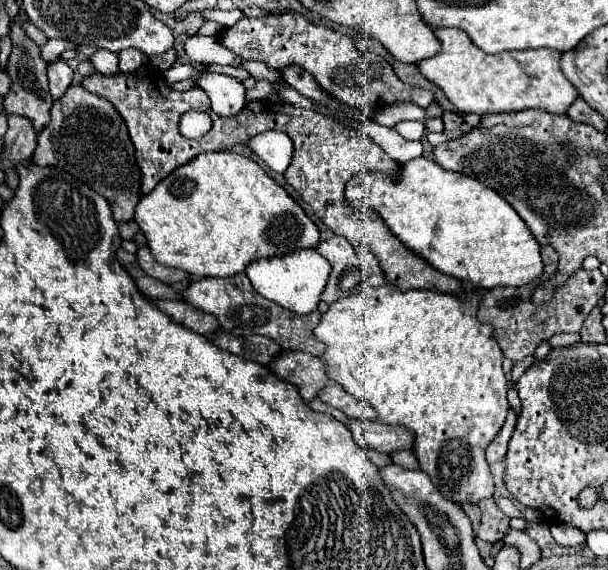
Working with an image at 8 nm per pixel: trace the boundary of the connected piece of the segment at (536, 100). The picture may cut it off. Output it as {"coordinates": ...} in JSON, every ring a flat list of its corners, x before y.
{"coordinates":[[438,28,434,34,440,40,440,52,422,60,418,70,426,80,442,88,460,114,474,112,482,116,488,112,518,112,526,108,566,114,570,104,578,98,578,90,560,70,560,52,556,50,536,48,486,54,456,28]]}

